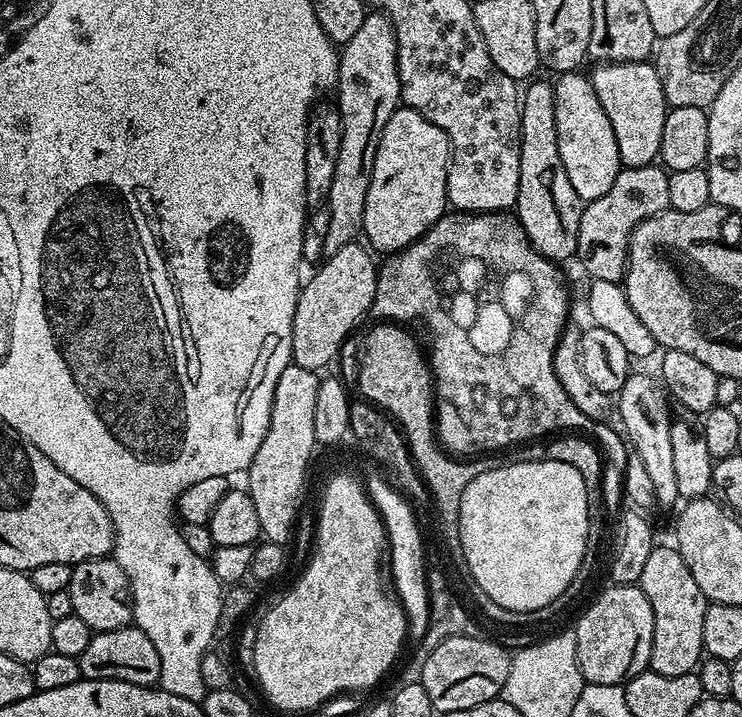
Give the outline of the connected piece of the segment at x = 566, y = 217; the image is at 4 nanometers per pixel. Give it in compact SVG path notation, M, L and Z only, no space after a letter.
M536 78L523 89L520 105L520 181L518 198L514 205L514 215L524 228L528 241L547 260L563 262L576 256L578 246L578 226L582 218L582 201L574 194L574 185L562 166L562 154L558 154L558 126L554 126L554 90L549 81Z

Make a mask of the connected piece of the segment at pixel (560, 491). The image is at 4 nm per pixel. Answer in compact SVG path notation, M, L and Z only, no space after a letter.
M519 460L516 464L507 462L501 463L501 468L489 466L485 472L478 474L478 478L474 478L474 482L470 482L470 486L466 486L466 490L462 494L462 502L460 503L460 547L459 555L464 555L464 564L468 567L471 583L477 584L482 588L483 593L487 597L492 598L500 607L504 607L510 612L538 611L539 608L546 606L569 591L576 580L579 567L582 566L584 552L587 550L587 498L586 485L582 475L578 474L578 470L574 470L574 466L570 466L566 462L550 462L549 460Z

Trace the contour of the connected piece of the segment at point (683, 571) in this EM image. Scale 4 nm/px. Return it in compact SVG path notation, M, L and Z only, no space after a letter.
M672 546L653 547L650 559L642 569L638 587L646 594L650 610L654 610L654 642L650 650L648 668L667 676L696 672L705 655L702 622L706 619L710 602L702 594L702 590L698 590L698 582L694 582L690 566L682 562L682 554Z

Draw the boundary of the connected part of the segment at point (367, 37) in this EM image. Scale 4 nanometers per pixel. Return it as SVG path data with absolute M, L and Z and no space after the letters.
M369 11L354 38L342 45L338 55L340 65L334 95L342 122L342 146L338 150L338 166L334 170L334 183L330 185L326 205L330 226L326 229L325 257L338 254L342 246L353 243L363 233L366 190L370 190L374 154L378 150L382 130L386 130L386 122L390 122L390 114L394 114L394 110L402 104L396 35L383 12Z

